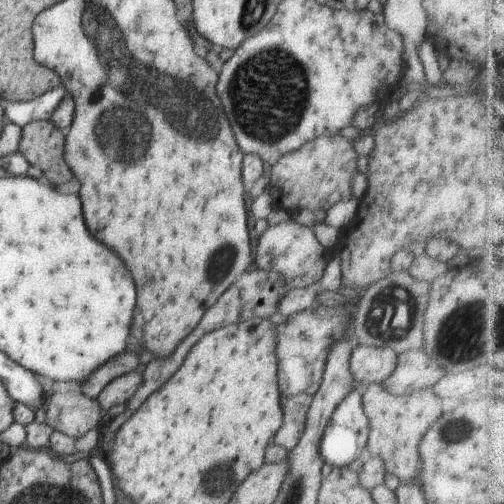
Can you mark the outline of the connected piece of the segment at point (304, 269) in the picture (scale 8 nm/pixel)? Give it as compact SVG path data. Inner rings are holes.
M294 217L279 224L268 226L260 235L256 246L255 264L260 270L277 271L286 279L287 287L304 288L323 276L326 260L324 248L310 227L296 223Z

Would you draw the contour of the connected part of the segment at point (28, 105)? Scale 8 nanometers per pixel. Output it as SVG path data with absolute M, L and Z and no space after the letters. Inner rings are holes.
M61 82L31 101L9 102L4 105L6 118L21 127L32 121L48 121L65 94L65 86Z

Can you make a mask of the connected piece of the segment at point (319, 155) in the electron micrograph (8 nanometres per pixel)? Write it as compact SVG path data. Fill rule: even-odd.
M338 134L316 137L298 150L281 156L271 166L269 177L268 193L273 198L274 208L284 208L292 214L303 208L327 211L335 202L352 196L350 179L358 172L357 158L351 141Z

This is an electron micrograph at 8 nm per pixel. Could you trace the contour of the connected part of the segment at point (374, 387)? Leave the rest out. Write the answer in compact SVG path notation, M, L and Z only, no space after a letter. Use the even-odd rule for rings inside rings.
M372 383L361 397L361 405L364 415L368 417L366 446L371 456L382 460L385 472L394 474L402 483L414 482L421 467L418 450L420 441L430 424L442 416L442 400L430 389L394 396L382 383Z

